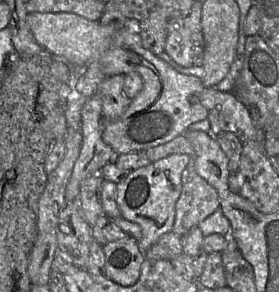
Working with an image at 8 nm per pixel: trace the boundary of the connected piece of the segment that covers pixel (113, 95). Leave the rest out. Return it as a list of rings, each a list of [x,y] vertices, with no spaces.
[[[124,75],[107,76],[98,86],[97,94],[102,101],[102,116],[106,122],[118,119],[131,103],[123,90]]]

